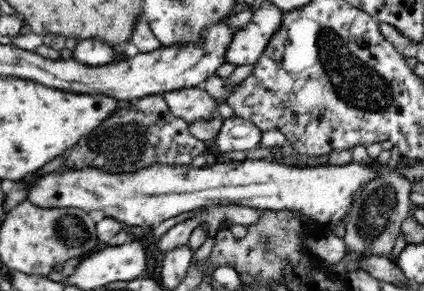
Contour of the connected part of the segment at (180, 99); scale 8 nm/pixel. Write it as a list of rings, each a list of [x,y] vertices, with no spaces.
[[[182,88],[164,92],[161,96],[166,99],[173,116],[183,120],[185,124],[196,120],[221,118],[215,100],[203,88]]]

